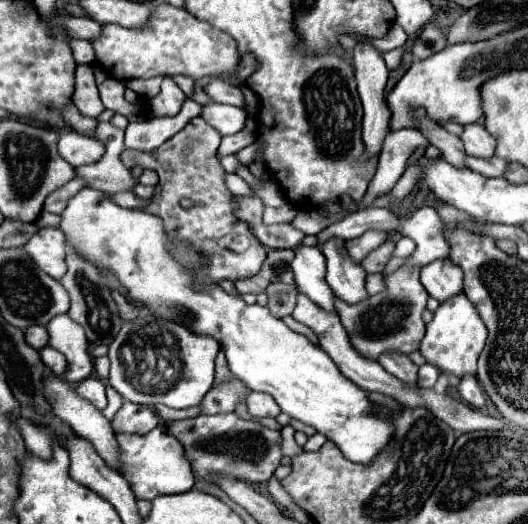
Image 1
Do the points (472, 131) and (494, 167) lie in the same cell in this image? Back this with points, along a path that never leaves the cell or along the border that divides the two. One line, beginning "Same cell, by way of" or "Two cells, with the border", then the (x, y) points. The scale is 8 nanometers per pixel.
Two cells, with the border (467, 156), (473, 156), (474, 158), (490, 159), (492, 158), (492, 156), (495, 155)

